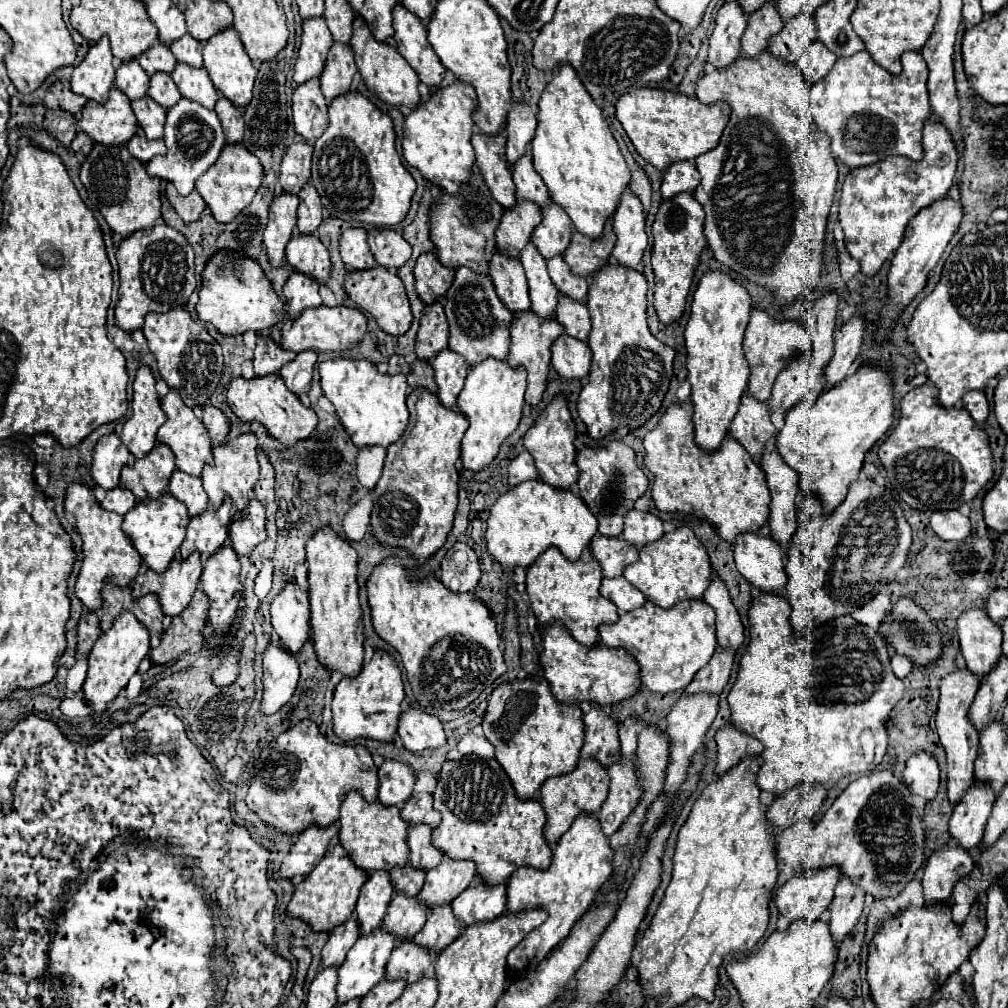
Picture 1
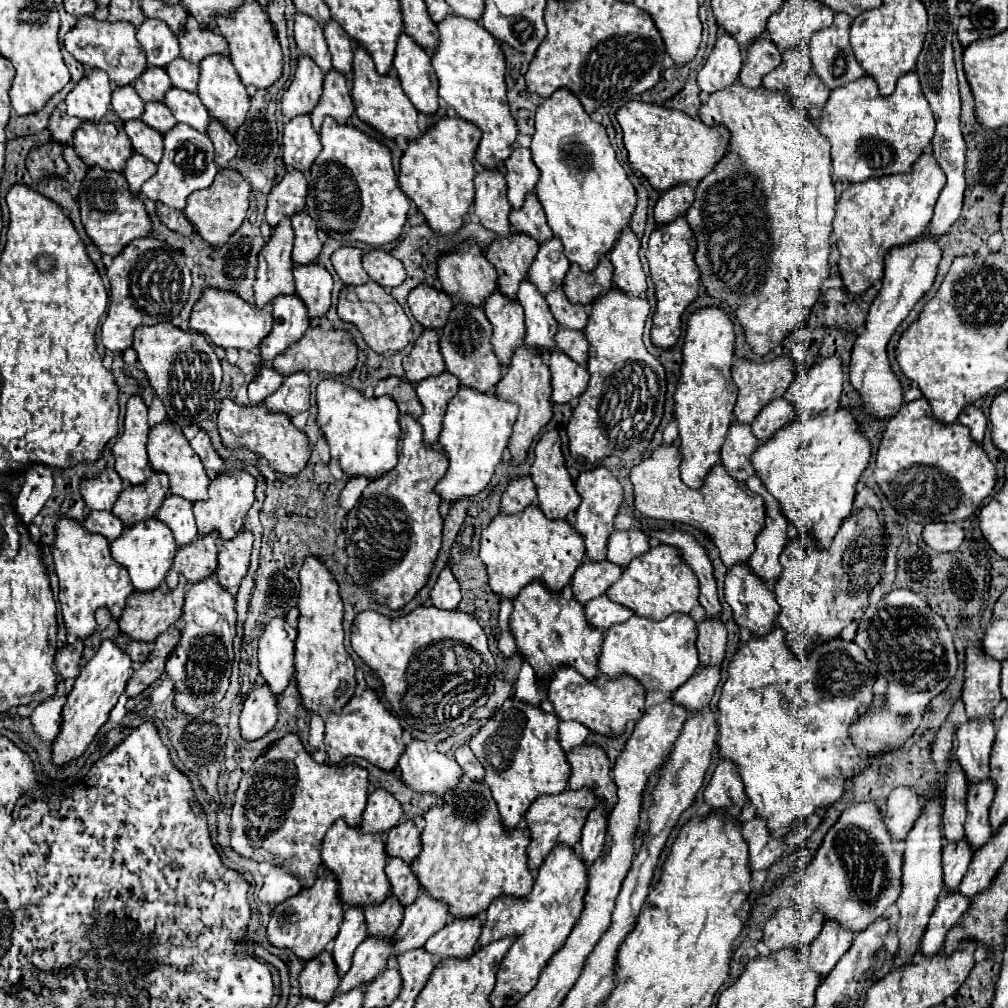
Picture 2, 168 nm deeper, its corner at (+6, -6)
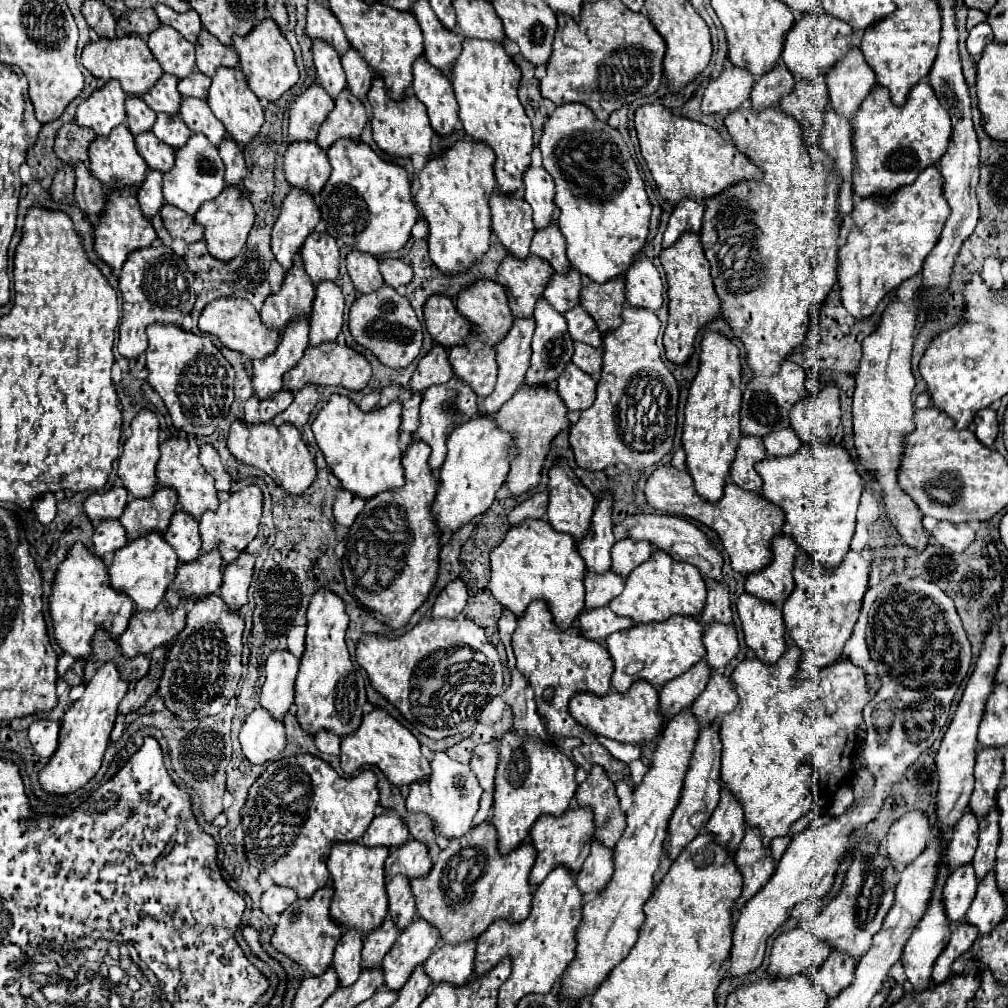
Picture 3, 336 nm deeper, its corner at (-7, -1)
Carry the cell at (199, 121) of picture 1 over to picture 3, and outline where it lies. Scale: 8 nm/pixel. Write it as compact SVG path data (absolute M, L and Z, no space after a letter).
M193 134L185 150L177 150L173 170L169 170L169 174L163 174L163 198L167 204L177 206L179 210L189 212L193 216L201 208L201 204L215 200L223 192L223 174L225 166L219 158L219 150L211 142L207 142L203 134Z

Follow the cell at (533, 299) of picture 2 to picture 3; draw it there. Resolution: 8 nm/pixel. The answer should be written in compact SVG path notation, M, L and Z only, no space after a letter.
M541 298L541 302L537 302L533 316L535 316L533 356L531 356L531 366L525 374L525 384L527 386L551 386L553 382L557 382L557 378L561 376L565 366L571 362L573 340L569 338L565 318L561 314L557 314L557 310L553 310L549 306L549 302L545 302L545 298Z

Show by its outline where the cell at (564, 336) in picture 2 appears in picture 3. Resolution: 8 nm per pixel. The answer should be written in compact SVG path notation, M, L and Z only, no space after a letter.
M575 344L575 354L573 354L571 362L587 374L599 374L601 366L603 366L603 348Z

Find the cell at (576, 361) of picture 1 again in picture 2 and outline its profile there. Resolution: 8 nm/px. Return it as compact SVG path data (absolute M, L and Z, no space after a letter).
M554 349L548 361L552 373L552 401L570 403L586 391L588 371L584 365L570 359L564 351Z

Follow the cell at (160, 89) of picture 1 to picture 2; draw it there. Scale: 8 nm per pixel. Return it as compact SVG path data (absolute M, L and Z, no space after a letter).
M150 101L150 103L146 103L146 111L142 115L142 121L148 123L150 127L158 129L160 133L166 133L170 127L176 125L176 119L174 119L172 111L162 101L156 101L156 103Z

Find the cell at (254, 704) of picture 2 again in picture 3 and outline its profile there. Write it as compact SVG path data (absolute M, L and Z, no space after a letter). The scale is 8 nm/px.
M257 706L247 716L239 732L239 742L245 758L251 764L273 762L285 748L285 726L283 722L269 718L269 714Z

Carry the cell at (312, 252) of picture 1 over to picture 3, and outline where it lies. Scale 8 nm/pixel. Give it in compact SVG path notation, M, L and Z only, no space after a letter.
M321 284L315 288L309 324L309 346L321 346L337 340L343 328L343 294L337 284Z

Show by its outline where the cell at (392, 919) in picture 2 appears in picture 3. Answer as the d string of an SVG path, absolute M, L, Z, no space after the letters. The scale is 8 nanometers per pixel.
M387 918L381 924L381 930L375 930L369 938L365 938L363 942L363 950L361 950L361 968L363 970L371 970L377 964L381 964L383 956L387 954L387 950L393 946L393 942L397 940L399 930L395 926L395 922L391 918Z

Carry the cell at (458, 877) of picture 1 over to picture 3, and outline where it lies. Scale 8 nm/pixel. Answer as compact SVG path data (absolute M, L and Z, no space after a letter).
M417 918L405 928L393 948L383 958L383 984L389 990L399 990L409 980L413 970L421 966L437 944L437 930Z

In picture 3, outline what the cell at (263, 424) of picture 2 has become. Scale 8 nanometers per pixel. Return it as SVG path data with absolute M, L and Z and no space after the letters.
M235 420L231 424L227 448L239 462L249 464L267 474L269 478L273 478L273 482L281 486L287 494L303 494L317 476L309 448L301 440L301 432L295 426L275 426L271 422L249 426L241 420Z

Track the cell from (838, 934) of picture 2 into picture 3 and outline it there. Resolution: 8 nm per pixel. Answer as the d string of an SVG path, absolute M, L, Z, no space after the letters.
M829 954L825 964L815 972L809 972L809 978L815 988L827 994L829 1000L839 996L845 988L851 986L855 974L853 958L843 958L843 954Z

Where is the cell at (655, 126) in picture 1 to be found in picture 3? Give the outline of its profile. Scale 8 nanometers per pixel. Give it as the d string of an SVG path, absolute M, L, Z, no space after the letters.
M645 104L637 108L635 110L635 130L639 136L641 154L657 184L657 190L671 206L677 206L685 198L695 198L697 202L701 202L705 198L721 194L725 188L741 180L761 180L761 170L757 170L757 166L753 166L753 162L749 162L749 158L745 158L745 154L741 154L735 146L729 146L717 130L705 124L699 124L695 120L675 116L669 108L661 104Z

